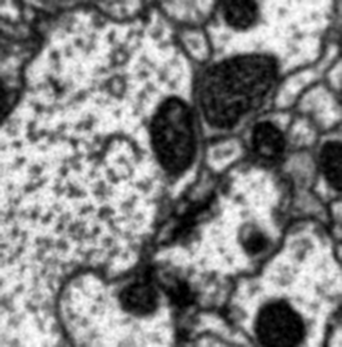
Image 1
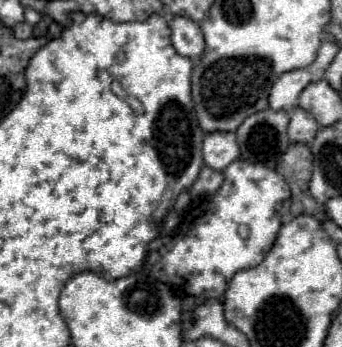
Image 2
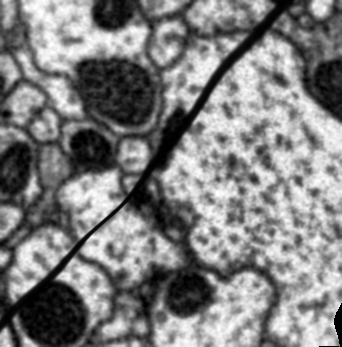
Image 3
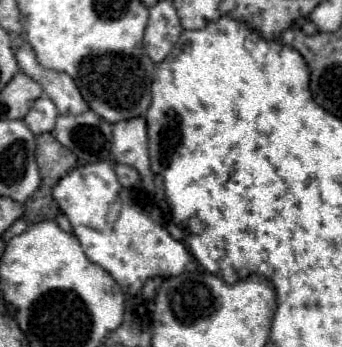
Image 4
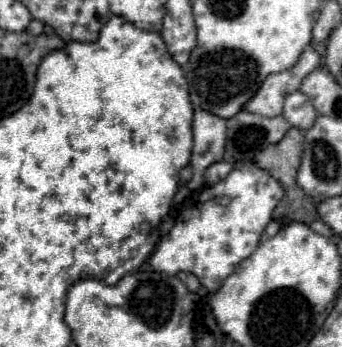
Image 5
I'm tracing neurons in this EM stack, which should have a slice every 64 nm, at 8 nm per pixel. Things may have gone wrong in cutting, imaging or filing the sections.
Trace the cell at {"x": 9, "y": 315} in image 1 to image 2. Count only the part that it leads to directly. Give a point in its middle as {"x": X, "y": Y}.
{"x": 76, "y": 179}

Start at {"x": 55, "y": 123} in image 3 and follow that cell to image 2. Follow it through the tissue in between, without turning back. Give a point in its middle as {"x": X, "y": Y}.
{"x": 303, "y": 128}

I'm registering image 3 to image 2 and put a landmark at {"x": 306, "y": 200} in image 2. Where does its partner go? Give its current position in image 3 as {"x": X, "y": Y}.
{"x": 41, "y": 206}

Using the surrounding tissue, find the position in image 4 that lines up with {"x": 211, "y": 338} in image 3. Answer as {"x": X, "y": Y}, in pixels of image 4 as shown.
{"x": 218, "y": 345}

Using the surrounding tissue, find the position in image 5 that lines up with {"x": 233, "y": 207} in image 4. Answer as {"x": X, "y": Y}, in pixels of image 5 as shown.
{"x": 108, "y": 207}

